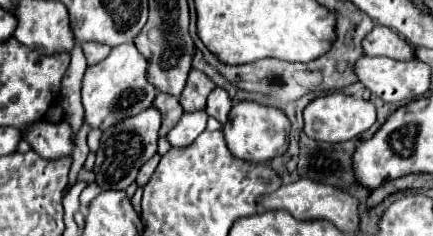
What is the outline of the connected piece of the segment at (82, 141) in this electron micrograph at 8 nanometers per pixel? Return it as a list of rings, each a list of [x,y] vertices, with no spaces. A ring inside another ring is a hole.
[[[83,121],[81,129],[79,129],[79,131],[77,131],[77,135],[75,135],[75,149],[72,153],[72,164],[68,175],[68,185],[63,191],[64,196],[77,182],[78,172],[83,167],[89,153],[89,147],[87,145],[87,133],[89,133],[89,131],[91,131],[91,129],[89,129],[89,125]]]

